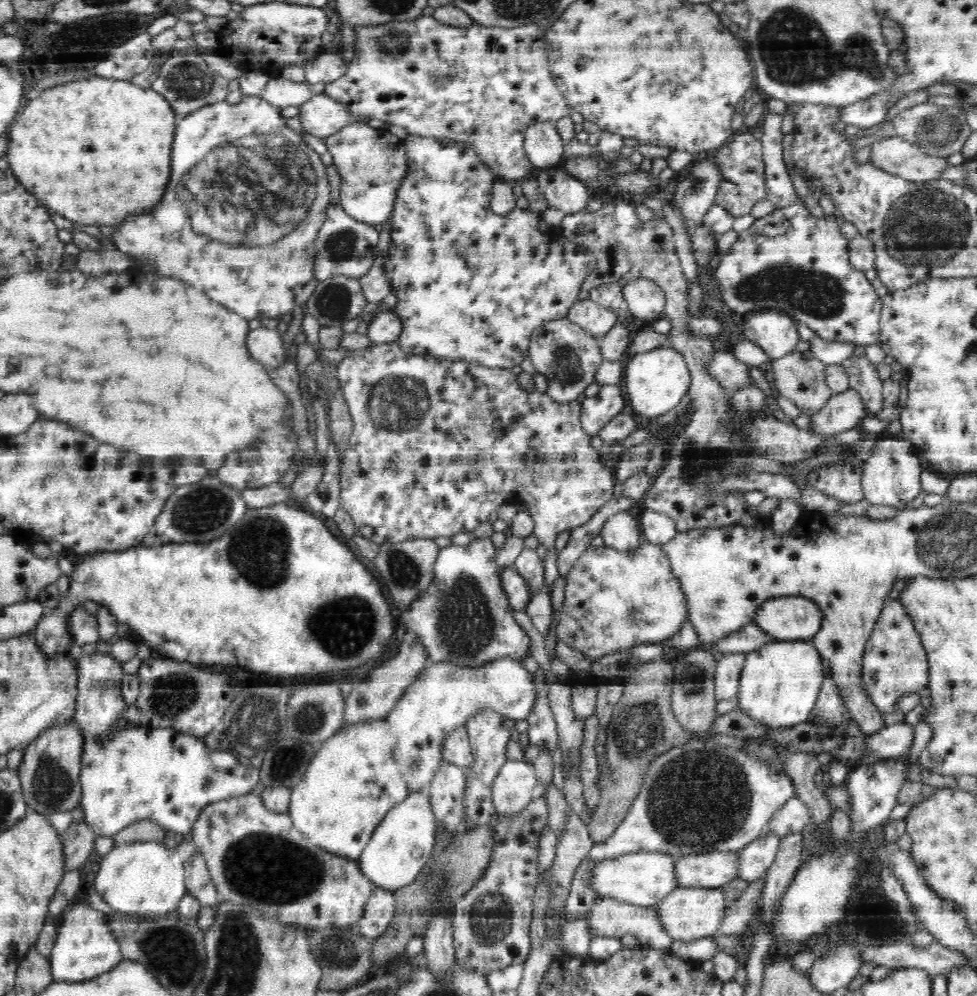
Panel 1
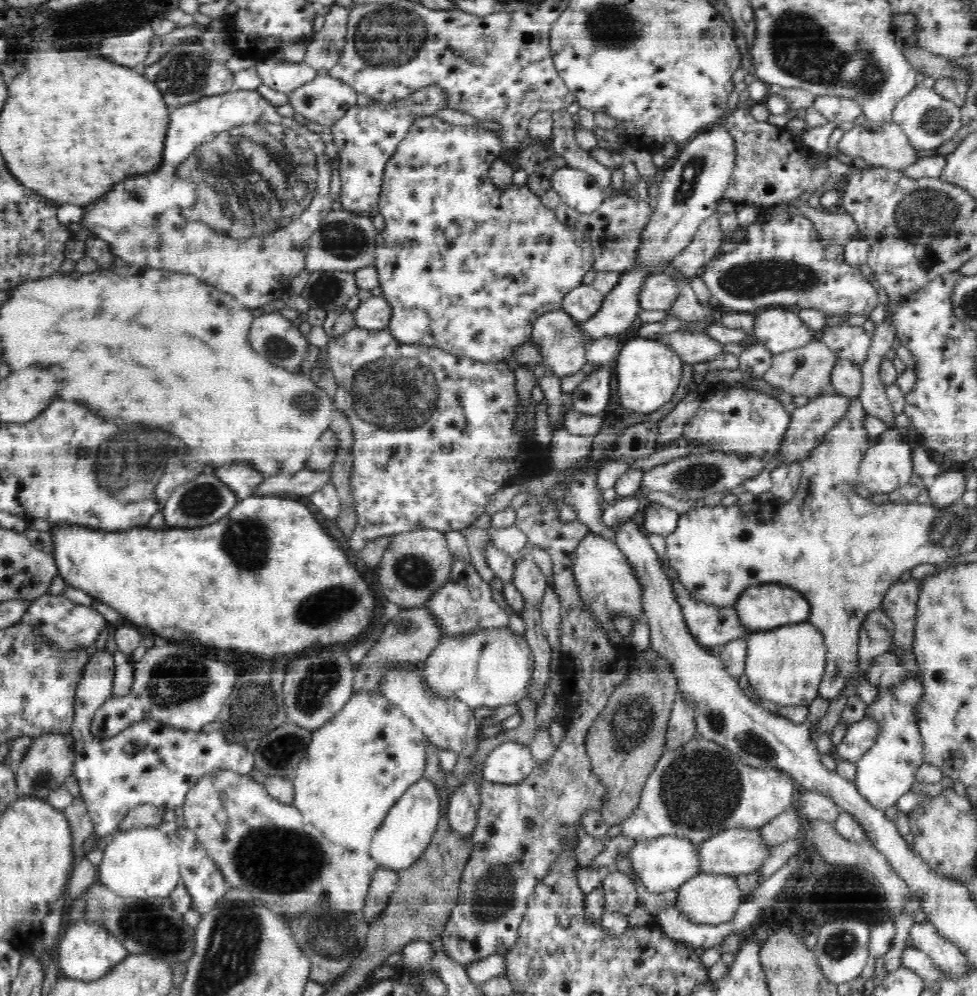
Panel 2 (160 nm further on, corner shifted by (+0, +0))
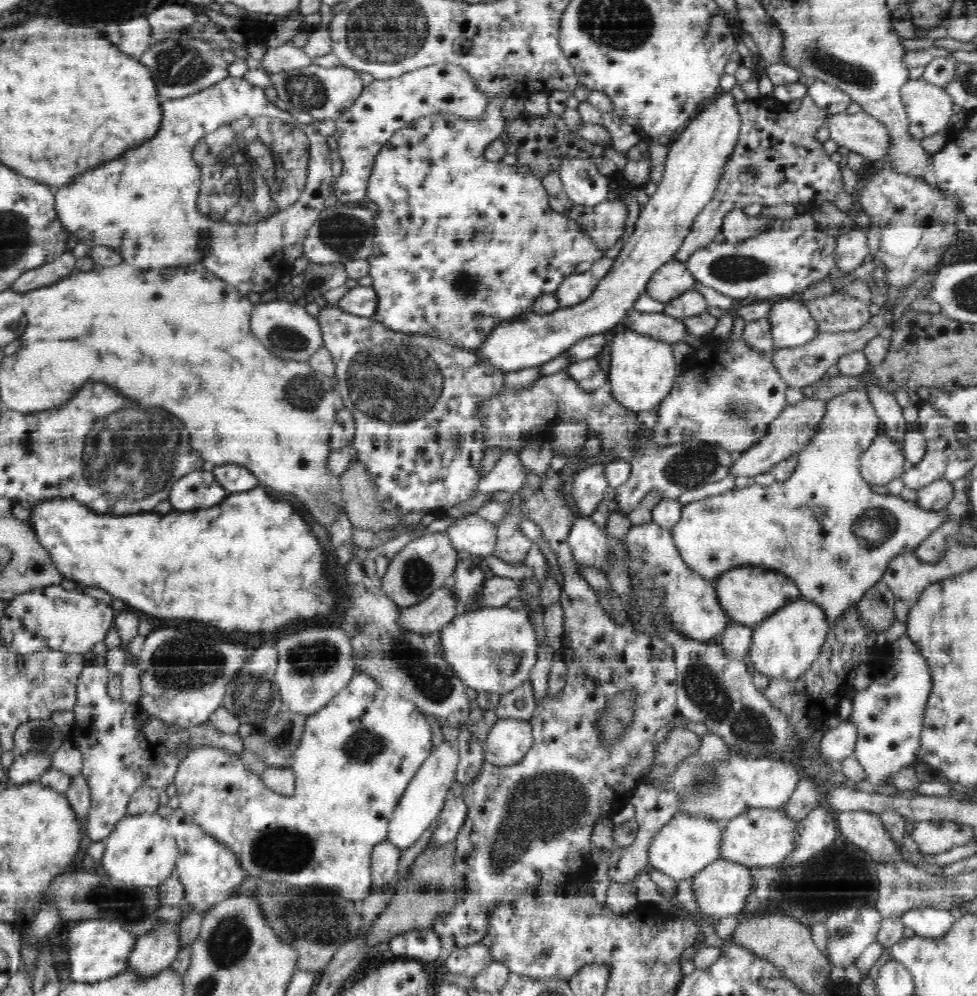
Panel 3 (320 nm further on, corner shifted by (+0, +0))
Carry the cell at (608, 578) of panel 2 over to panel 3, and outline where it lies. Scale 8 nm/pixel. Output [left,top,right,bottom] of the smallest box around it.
[567,517,608,568]

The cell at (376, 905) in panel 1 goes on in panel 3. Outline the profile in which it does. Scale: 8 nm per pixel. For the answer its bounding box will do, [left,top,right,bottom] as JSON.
[372,840,400,891]

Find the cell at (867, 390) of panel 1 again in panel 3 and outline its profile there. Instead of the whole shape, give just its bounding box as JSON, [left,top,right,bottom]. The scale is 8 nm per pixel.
[803,291,872,332]

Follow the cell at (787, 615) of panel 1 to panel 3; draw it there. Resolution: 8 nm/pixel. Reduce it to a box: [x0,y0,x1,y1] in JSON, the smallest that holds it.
[716,571,801,627]

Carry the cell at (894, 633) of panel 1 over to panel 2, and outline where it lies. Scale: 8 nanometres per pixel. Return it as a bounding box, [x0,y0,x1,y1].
[883,579,922,652]

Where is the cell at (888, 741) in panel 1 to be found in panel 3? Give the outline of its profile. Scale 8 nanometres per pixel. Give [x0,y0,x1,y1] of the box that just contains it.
[817,719,858,762]

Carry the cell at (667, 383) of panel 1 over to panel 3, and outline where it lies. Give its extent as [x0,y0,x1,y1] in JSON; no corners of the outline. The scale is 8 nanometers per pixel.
[607,329,678,413]

